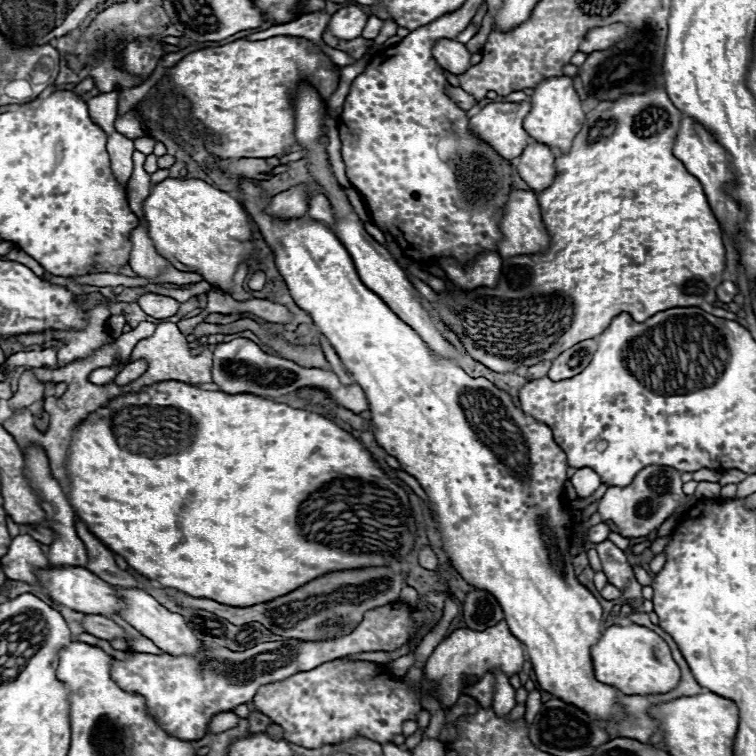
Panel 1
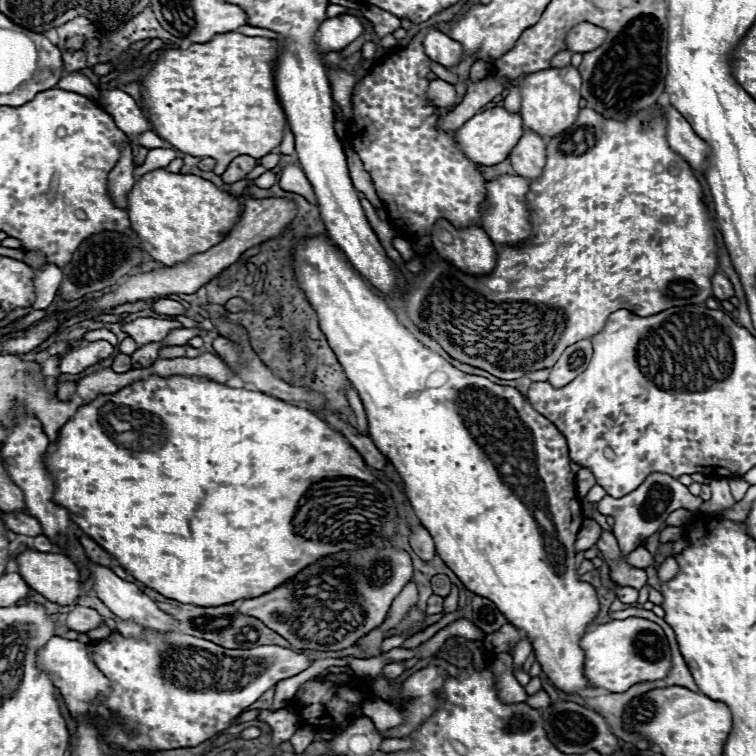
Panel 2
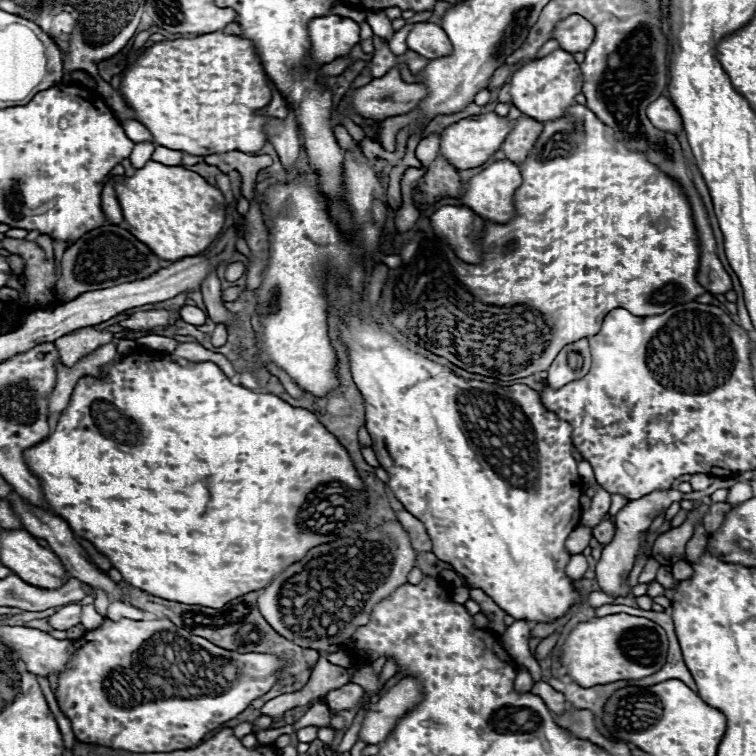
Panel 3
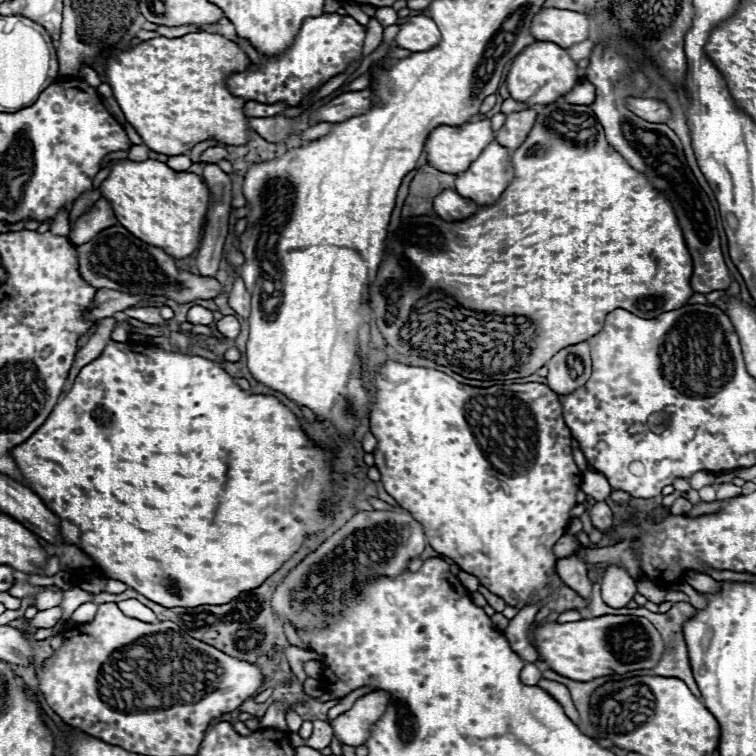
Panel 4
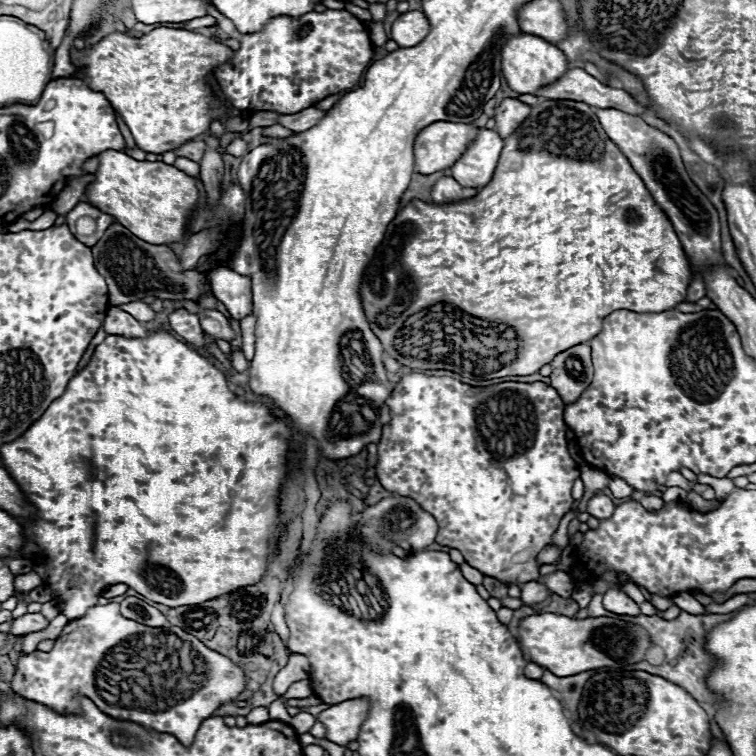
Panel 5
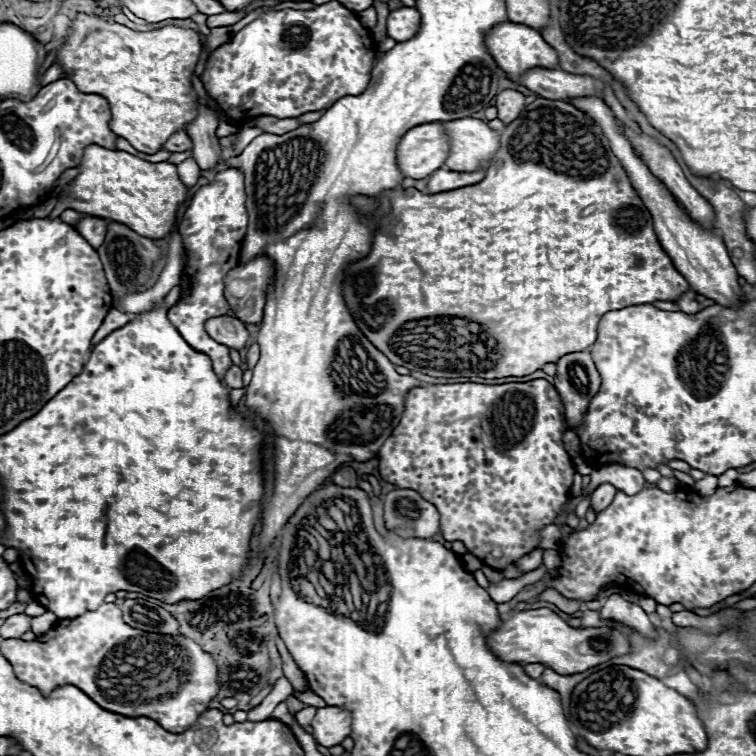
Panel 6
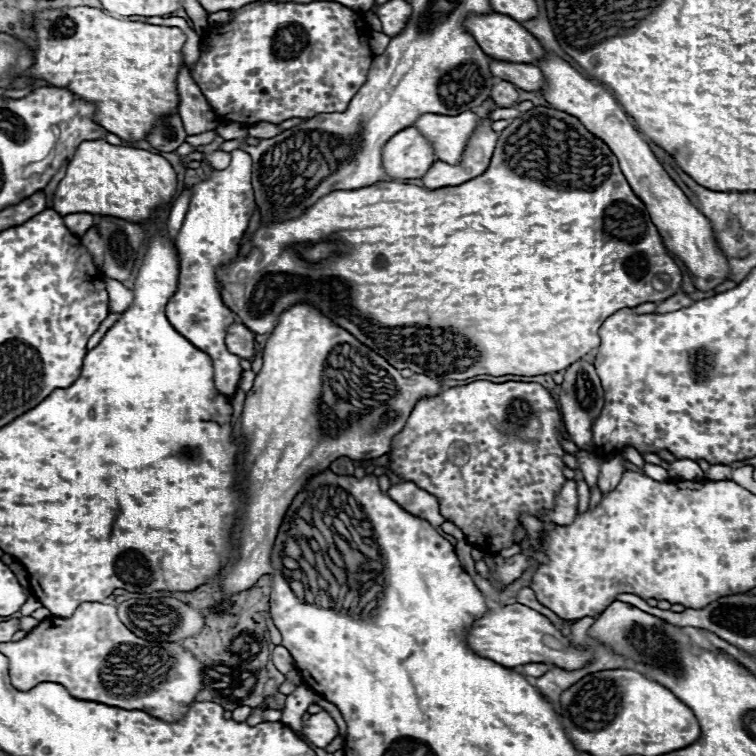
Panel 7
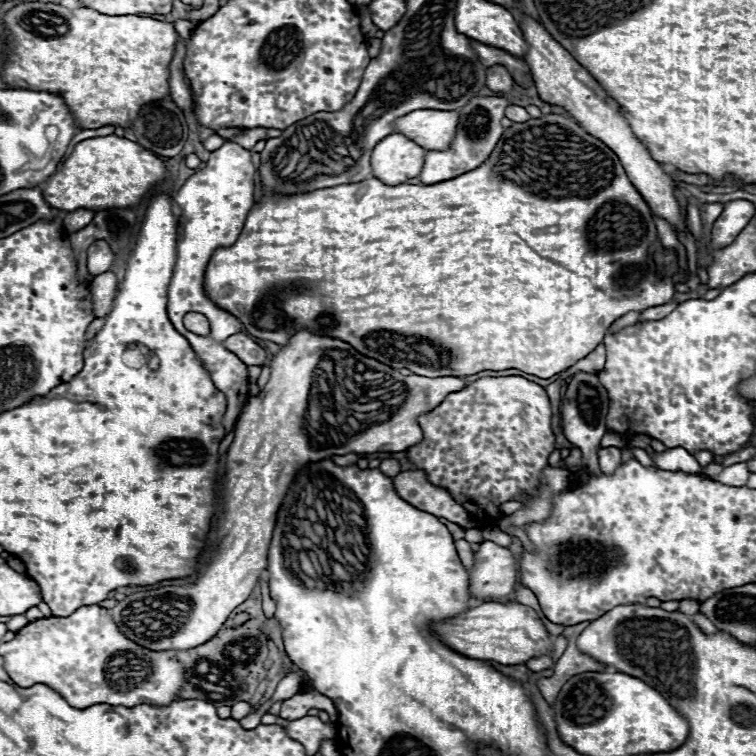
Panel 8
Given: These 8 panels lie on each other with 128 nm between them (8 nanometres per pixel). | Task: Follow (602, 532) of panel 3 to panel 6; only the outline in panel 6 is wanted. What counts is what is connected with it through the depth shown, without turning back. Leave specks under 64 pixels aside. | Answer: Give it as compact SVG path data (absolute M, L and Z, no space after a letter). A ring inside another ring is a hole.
M600 484L600 486L592 492L592 496L590 496L590 508L592 508L594 512L602 512L602 508L608 508L608 506L612 504L614 496L616 496L616 488L614 488L614 486L610 486L610 484Z

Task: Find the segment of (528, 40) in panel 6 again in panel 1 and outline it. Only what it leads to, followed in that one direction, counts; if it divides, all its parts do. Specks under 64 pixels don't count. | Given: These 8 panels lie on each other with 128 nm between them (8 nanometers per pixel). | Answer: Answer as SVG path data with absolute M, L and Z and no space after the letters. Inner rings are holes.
M556 76L556 78L548 78L548 80L540 82L534 88L534 94L530 96L530 102L532 102L532 110L524 118L524 130L540 144L556 148L560 152L568 152L572 146L572 140L580 132L580 128L584 124L584 116L586 116L582 112L580 98L574 90L574 78Z

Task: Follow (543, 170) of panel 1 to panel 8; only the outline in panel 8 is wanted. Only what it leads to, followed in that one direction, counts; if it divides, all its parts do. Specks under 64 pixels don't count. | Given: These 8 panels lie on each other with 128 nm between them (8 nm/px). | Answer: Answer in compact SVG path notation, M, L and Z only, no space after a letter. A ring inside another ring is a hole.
M492 66L492 68L486 70L486 86L492 92L508 94L512 90L512 84L514 84L514 80L504 66Z

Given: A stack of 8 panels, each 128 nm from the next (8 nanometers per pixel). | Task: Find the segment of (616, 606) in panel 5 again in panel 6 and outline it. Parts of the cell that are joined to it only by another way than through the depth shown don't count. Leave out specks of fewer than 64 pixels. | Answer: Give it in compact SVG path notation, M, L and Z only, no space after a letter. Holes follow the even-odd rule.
M620 594L608 596L608 600L602 606L600 614L606 620L618 620L618 622L634 628L634 630L638 630L644 636L654 636L656 634L656 628L650 622L648 614L638 604L632 604L628 600L624 600Z

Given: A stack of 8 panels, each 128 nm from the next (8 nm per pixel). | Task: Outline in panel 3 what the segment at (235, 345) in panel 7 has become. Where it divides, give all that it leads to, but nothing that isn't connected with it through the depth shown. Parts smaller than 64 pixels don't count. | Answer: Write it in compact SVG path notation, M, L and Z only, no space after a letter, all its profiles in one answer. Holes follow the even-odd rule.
M182 306L180 308L180 318L192 326L202 326L206 322L206 312L202 312L196 306Z

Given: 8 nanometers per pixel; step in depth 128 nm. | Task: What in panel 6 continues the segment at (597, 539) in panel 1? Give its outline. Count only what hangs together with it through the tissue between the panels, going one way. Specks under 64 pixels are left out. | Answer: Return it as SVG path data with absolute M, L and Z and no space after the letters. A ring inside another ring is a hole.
M536 548L534 552L530 552L530 554L522 556L522 558L518 560L516 568L518 568L520 572L530 572L530 570L536 570L536 568L540 568L540 566L542 566L542 556L544 556L544 550Z

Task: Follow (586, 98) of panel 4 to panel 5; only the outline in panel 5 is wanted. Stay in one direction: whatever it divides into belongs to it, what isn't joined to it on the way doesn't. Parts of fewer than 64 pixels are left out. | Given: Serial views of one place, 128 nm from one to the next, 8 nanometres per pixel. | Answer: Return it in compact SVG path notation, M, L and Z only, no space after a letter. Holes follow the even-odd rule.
M570 68L560 80L538 90L538 96L550 100L578 100L596 108L618 108L628 114L644 114L644 108L624 90L598 82L582 68Z

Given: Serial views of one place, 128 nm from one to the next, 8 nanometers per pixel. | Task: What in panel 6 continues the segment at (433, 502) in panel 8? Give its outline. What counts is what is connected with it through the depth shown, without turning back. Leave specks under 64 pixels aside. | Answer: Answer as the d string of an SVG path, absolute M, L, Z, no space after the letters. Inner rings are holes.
M392 490L384 498L386 528L402 538L434 538L440 532L440 514L414 490Z

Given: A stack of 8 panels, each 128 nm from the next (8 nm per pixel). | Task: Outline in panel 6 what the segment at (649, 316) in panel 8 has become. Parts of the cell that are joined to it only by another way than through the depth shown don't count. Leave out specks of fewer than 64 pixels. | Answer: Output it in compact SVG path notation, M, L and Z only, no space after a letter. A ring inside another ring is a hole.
M694 290L682 294L682 296L676 300L676 304L680 306L682 312L688 312L688 314L698 312L698 302L696 302L696 292L694 292Z

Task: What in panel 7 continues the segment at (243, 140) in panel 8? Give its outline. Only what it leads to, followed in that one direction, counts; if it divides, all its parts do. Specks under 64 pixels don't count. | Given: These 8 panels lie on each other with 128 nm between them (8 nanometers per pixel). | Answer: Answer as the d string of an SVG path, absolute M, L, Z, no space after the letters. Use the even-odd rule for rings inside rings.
M258 122L258 124L250 126L248 132L250 132L250 136L256 136L256 138L274 138L274 136L278 136L278 132L282 132L282 128L278 124Z

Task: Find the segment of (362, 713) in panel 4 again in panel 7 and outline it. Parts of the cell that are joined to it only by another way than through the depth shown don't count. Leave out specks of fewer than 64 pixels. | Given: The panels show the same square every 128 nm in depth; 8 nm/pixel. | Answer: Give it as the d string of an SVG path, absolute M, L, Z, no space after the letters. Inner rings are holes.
M326 710L312 714L302 726L304 726L304 736L318 748L326 748L338 736L338 724Z

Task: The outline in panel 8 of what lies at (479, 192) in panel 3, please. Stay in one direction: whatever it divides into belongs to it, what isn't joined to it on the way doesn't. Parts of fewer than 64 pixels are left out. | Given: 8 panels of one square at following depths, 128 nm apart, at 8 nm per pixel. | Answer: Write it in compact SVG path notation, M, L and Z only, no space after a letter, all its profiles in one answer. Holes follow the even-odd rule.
M414 110L394 122L396 132L402 132L426 150L450 148L458 128L458 112L452 110Z

